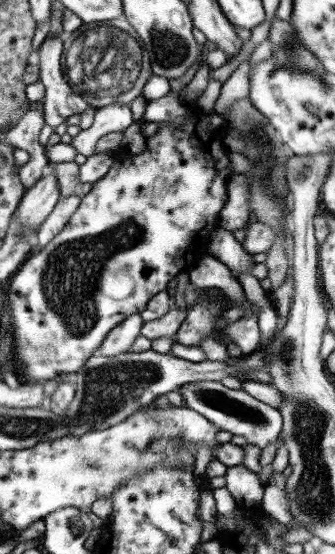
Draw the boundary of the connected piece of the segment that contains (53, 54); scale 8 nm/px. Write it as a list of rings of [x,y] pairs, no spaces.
[[[46,37],[37,57],[42,83],[46,88],[44,118],[52,129],[64,124],[70,116],[81,115],[85,110],[92,109],[87,100],[74,92],[66,82],[62,70],[62,52],[64,42],[60,37]]]

